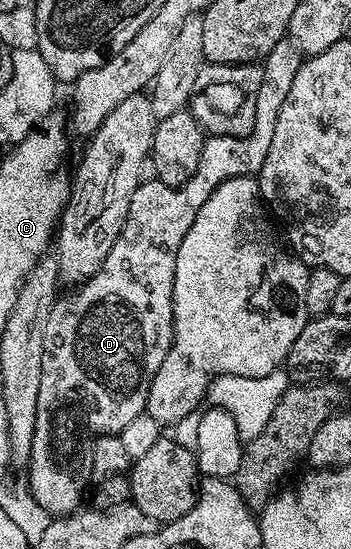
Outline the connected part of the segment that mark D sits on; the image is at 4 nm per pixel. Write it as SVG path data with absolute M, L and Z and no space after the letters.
M290 39L279 41L268 52L266 64L263 66L264 82L262 83L260 94L256 100L256 125L254 128L245 137L209 136L202 147L202 155L200 156L198 167L194 171L194 175L189 181L182 183L178 187L170 187L166 183L155 179L141 180L140 186L134 191L134 199L130 199L126 223L122 227L122 231L118 235L114 247L110 247L110 255L106 255L106 259L102 263L100 270L79 287L68 291L65 297L64 294L57 296L56 302L54 303L54 311L50 311L50 319L46 319L46 335L44 336L42 346L42 384L38 386L38 415L34 423L32 458L30 458L26 466L29 485L27 485L27 488L30 490L36 502L49 515L74 513L77 509L81 508L83 501L80 500L83 497L85 500L86 497L86 489L84 493L84 477L86 481L86 446L98 437L118 435L126 427L126 423L131 423L136 416L147 410L150 383L154 379L158 367L162 367L162 359L166 359L166 355L172 346L172 292L174 291L174 267L176 266L178 247L182 247L182 239L186 239L186 231L190 231L190 223L194 223L194 215L198 215L202 203L206 203L206 199L210 197L214 191L214 187L218 187L223 181L231 177L246 177L259 174L262 163L266 163L266 154L270 152L270 142L274 140L274 123L278 123L278 111L282 107L282 103L286 103L286 91L290 91L290 87L294 83L294 75L298 75L301 64L302 54L300 48Z

